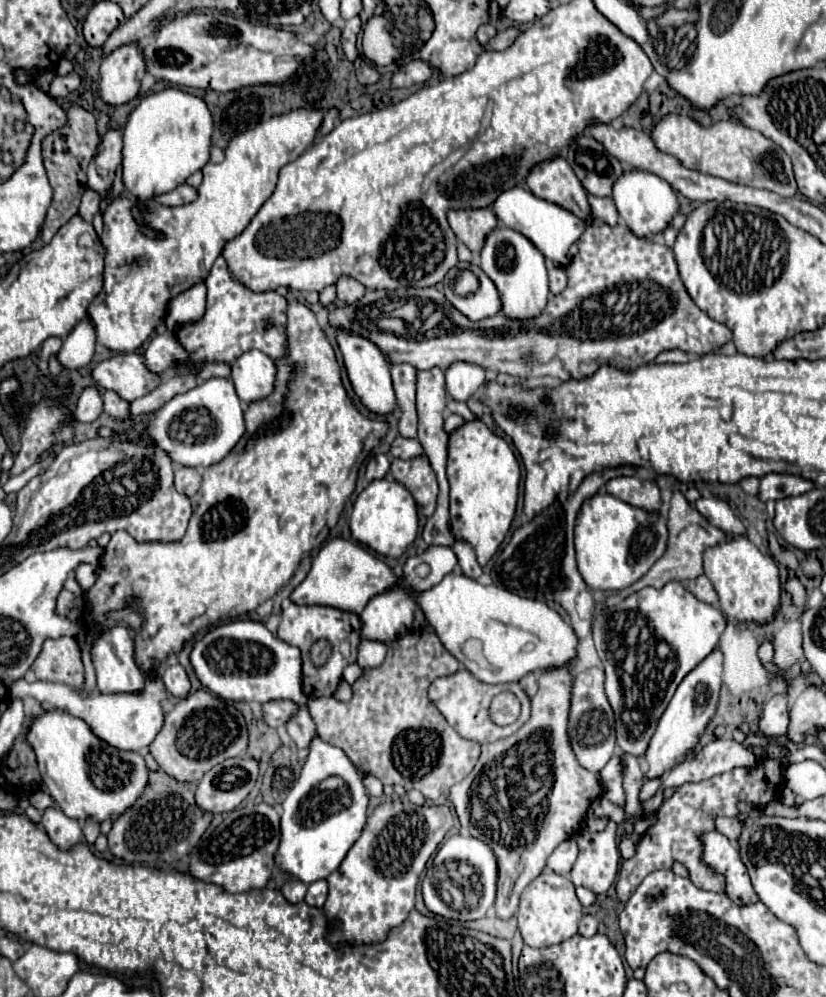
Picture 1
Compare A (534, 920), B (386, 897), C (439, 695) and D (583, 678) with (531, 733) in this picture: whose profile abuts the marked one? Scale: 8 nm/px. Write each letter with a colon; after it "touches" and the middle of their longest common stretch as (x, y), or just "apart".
A: touches (531, 882)
B: touches (452, 811)
C: touches (516, 730)
D: touches (573, 749)

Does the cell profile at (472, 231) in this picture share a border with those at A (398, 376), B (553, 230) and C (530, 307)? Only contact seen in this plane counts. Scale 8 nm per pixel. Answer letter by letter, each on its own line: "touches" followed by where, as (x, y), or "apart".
A: apart
B: touches (496, 216)
C: touches (485, 240)

